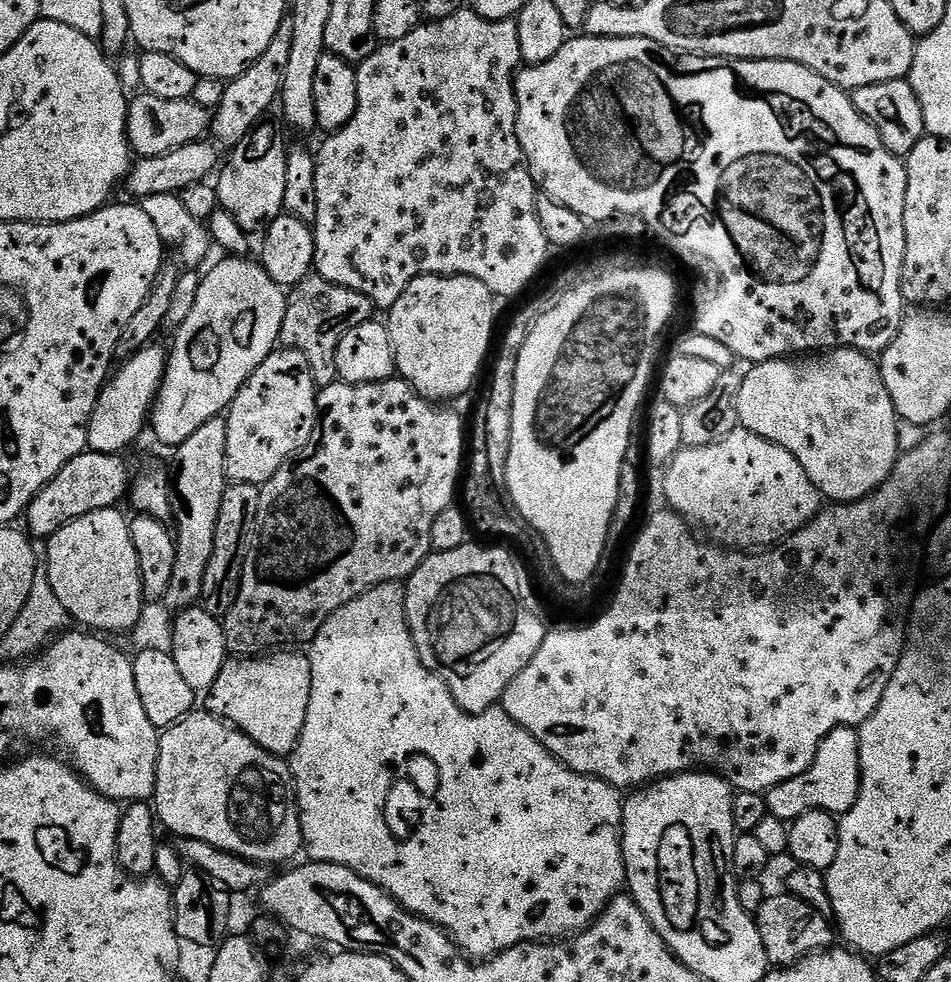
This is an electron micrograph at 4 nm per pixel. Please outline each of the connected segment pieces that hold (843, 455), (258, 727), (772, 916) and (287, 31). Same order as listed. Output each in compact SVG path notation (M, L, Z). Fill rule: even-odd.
M833 348L821 351L819 354L808 354L803 358L781 358L779 360L768 360L765 364L758 364L747 369L742 386L738 390L738 418L739 427L746 432L753 432L778 446L782 450L790 450L794 458L798 458L798 466L806 470L806 478L814 482L814 486L820 492L825 501L837 504L853 504L855 500L866 498L870 493L883 484L884 479L892 473L896 465L900 448L898 446L898 432L895 426L898 421L896 407L890 398L890 390L886 390L884 373L881 365L876 364L871 355L866 352L859 352L856 348Z
M276 650L259 657L232 656L225 660L209 688L206 708L219 720L227 720L233 728L248 735L262 750L288 758L296 748L302 726L306 726L311 685L309 658L301 651Z
M769 895L762 902L760 909L754 913L754 919L758 926L758 934L762 934L762 946L766 946L769 965L796 964L805 956L811 956L813 952L833 947L832 932L834 936L834 928L829 917L814 911L806 901L799 900L796 896Z
M285 18L278 34L274 34L274 42L266 46L266 50L261 54L243 74L236 79L227 81L222 102L214 110L214 115L210 120L210 132L217 145L225 144L228 150L235 148L246 134L251 132L257 124L265 119L268 107L277 103L280 87L282 86L282 74L286 74L286 65L290 58L290 45L292 43L294 26L291 19Z

